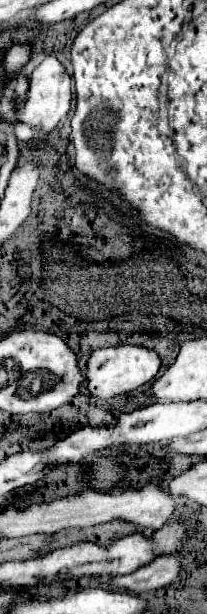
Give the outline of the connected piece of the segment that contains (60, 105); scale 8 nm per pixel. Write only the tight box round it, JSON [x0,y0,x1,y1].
[18,55,72,133]

